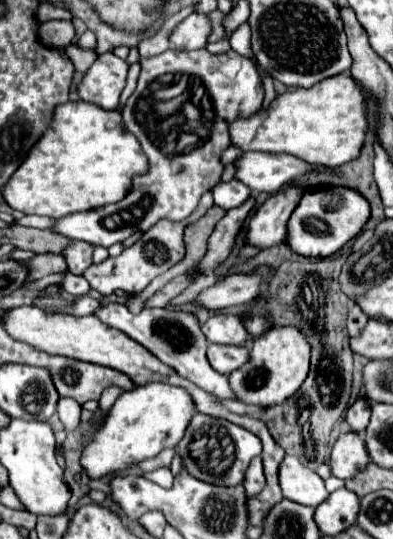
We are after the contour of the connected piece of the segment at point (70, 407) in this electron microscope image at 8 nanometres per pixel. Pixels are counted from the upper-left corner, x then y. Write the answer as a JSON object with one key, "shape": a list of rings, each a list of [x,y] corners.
{"shape":[[[59,398],[57,402],[59,420],[65,424],[65,430],[75,430],[81,422],[81,406],[71,398]]]}

